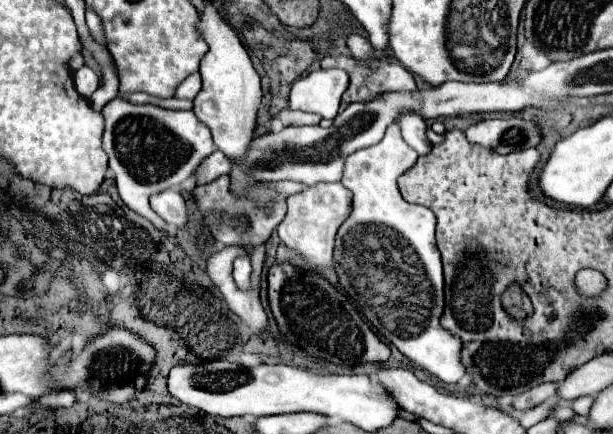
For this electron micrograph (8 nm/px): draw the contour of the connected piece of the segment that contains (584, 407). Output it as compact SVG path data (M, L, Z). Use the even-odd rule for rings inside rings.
M586 396L586 398L578 398L578 400L570 402L570 406L572 406L572 408L574 408L578 414L582 414L582 416L586 416L586 414L590 412L592 404L594 404L594 398L592 398L592 396Z

